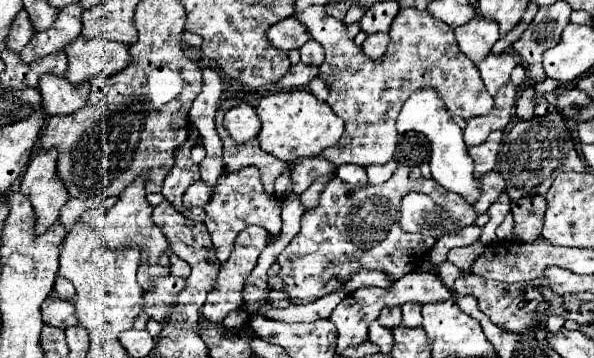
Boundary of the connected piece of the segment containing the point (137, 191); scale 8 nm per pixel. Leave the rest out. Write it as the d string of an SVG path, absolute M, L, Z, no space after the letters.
M144 179L140 181L134 181L132 185L128 185L128 189L120 195L118 203L110 209L106 209L102 213L102 209L86 209L82 215L80 215L80 221L88 227L92 227L102 239L104 243L108 245L108 249L114 249L114 251L126 251L132 245L140 247L140 251L148 257L148 263L150 265L156 265L160 255L168 253L170 247L168 247L168 241L164 239L164 233L152 223L152 205L146 201L146 191L144 191Z

